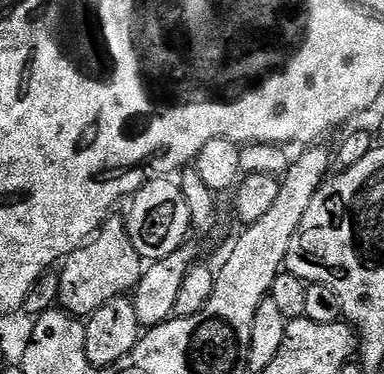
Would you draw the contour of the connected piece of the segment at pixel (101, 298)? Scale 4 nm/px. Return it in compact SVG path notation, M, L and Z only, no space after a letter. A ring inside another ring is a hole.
M109 216L95 237L63 259L59 267L59 305L69 314L91 316L98 308L102 308L102 304L110 304L110 300L131 295L144 275L145 263L130 240L125 219L116 217Z

